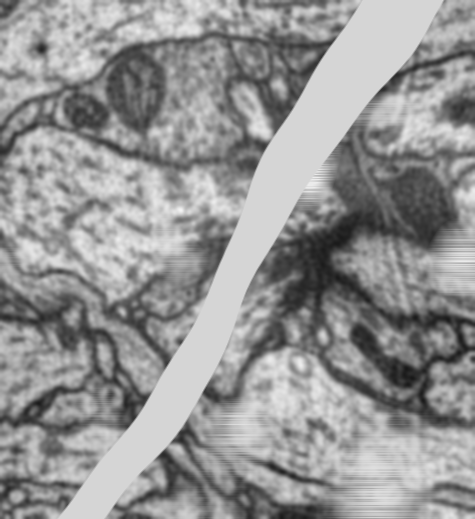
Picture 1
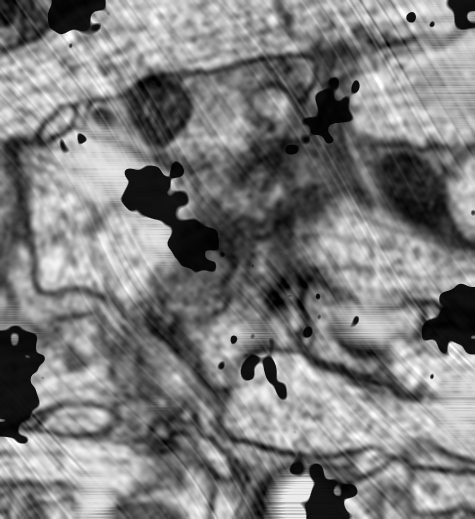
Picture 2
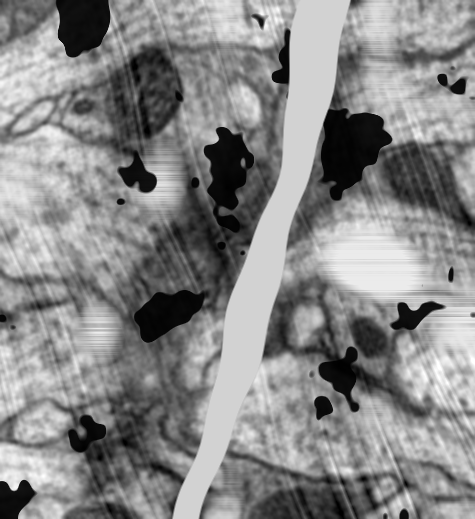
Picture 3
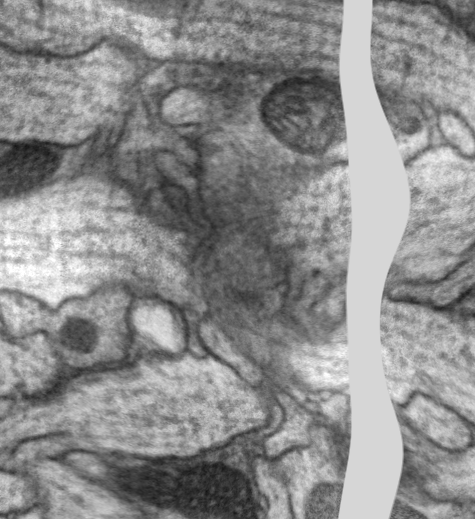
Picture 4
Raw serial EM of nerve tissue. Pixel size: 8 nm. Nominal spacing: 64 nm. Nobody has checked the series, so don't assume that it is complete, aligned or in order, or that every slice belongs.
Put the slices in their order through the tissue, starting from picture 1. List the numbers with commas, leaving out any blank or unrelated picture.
1, 2, 3, 4

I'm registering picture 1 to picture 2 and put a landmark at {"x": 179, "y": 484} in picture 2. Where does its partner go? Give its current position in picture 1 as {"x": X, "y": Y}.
{"x": 167, "y": 489}

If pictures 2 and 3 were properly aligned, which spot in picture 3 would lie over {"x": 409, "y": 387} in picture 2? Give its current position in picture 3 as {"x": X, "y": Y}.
{"x": 418, "y": 396}

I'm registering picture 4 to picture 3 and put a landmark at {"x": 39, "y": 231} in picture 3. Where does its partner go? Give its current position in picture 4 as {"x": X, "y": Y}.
{"x": 414, "y": 247}

